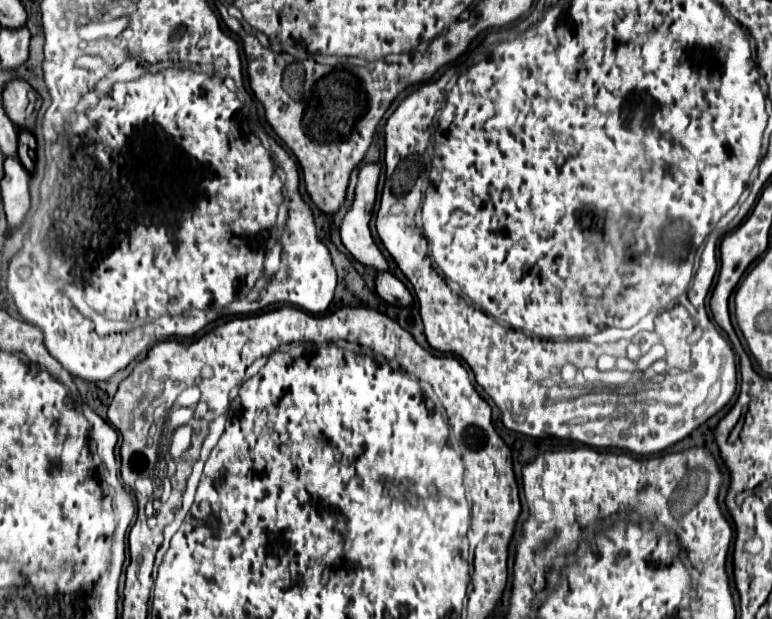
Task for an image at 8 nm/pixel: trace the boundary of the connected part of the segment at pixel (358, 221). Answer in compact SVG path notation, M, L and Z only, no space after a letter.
M362 164L358 168L358 182L356 182L356 190L354 190L354 202L348 208L348 212L344 214L342 222L340 222L340 236L342 236L342 244L346 246L346 250L362 264L372 266L374 270L388 270L388 264L382 256L382 252L378 250L378 246L372 240L368 222L372 218L372 208L374 208L374 200L376 200L376 188L378 188L378 176L380 176L380 166L378 164Z

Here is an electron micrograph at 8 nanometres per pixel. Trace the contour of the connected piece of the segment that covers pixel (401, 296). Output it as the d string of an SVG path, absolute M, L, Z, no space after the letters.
M376 272L374 286L376 286L376 294L390 304L396 304L396 306L410 306L412 304L412 296L406 290L406 286L390 272Z

